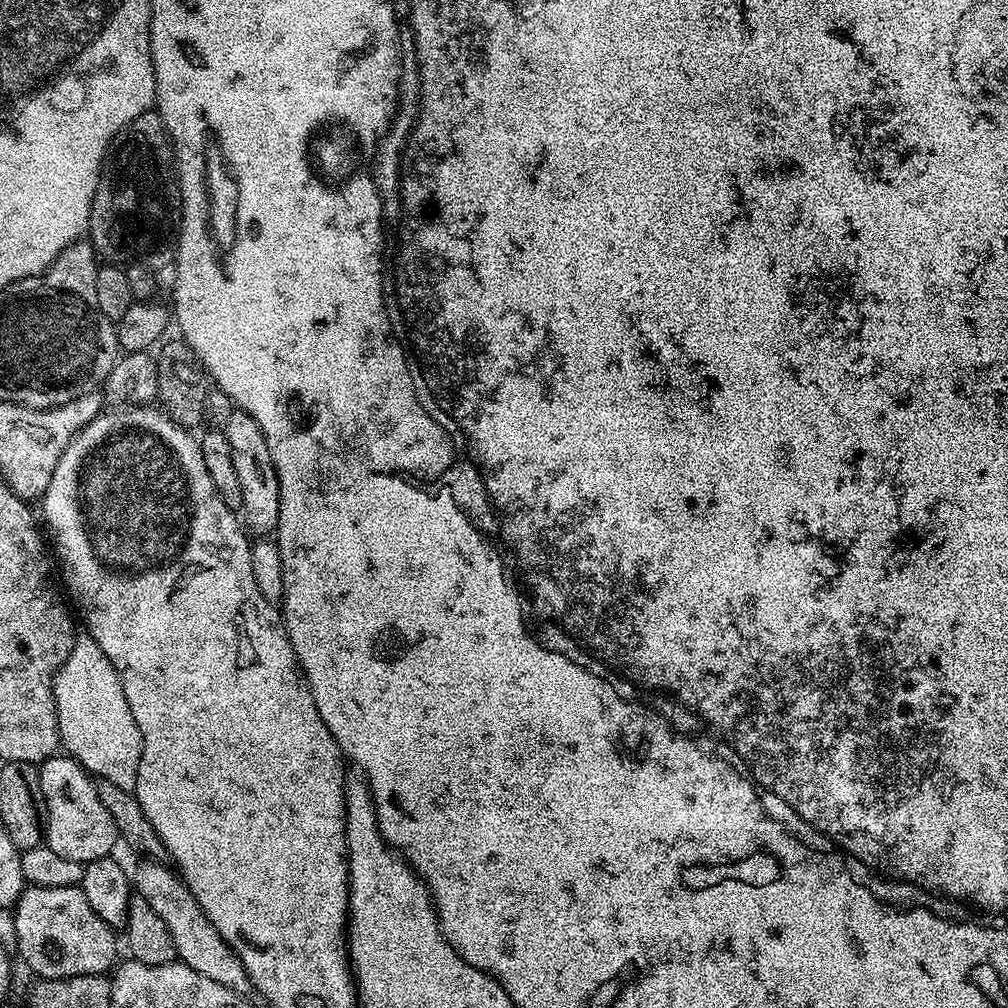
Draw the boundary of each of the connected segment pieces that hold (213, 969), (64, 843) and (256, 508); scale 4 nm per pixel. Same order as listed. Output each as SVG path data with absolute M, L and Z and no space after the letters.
M148 858L134 868L134 892L141 896L149 906L166 922L166 930L170 930L170 938L174 938L174 950L179 963L190 966L190 970L198 970L202 978L210 982L218 982L225 985L226 990L236 992L238 995L248 998L253 995L254 989L242 962L233 953L231 948L225 944L223 938L214 930L210 918L198 906L194 894L184 885L184 879L171 867L166 868L155 859Z
M57 754L48 757L39 765L40 789L46 802L46 843L50 850L54 850L62 858L70 858L74 862L86 865L103 856L112 856L112 847L118 844L114 818L102 801L98 799L96 780L80 765L74 757L67 754Z
M231 412L228 421L222 426L222 431L230 442L230 454L234 458L234 470L238 474L238 486L242 486L242 516L246 521L247 531L256 538L271 537L276 531L280 513L280 491L274 462L270 458L270 446L266 446L266 438L258 422L254 422L248 412Z

